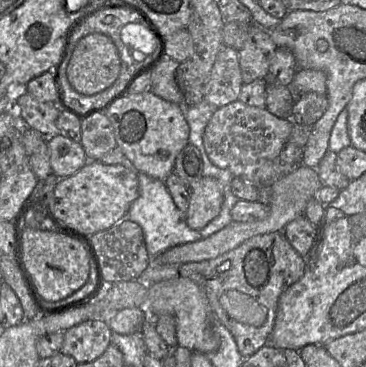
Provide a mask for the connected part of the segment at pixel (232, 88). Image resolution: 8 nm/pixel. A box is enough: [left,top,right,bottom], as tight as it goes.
[204,46,242,108]

